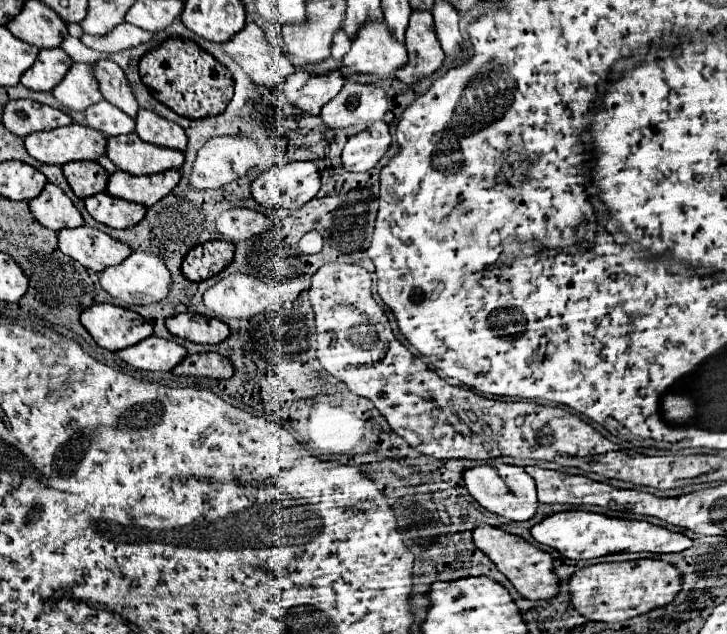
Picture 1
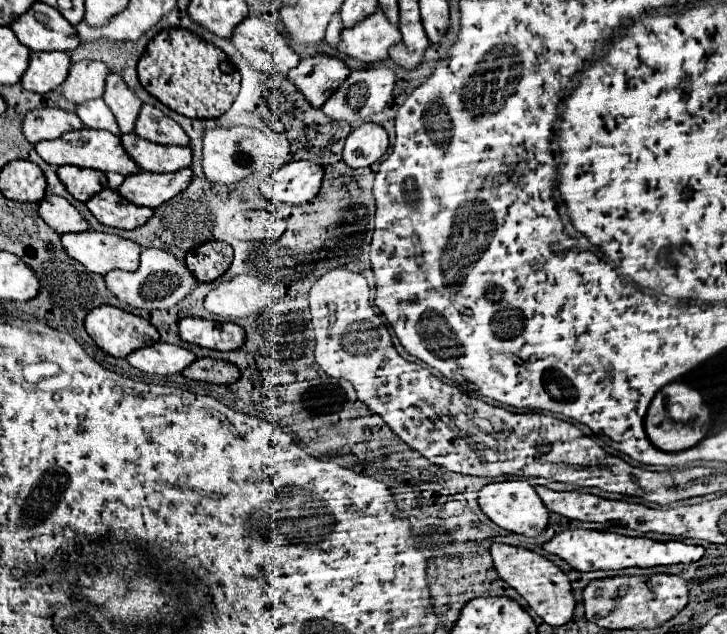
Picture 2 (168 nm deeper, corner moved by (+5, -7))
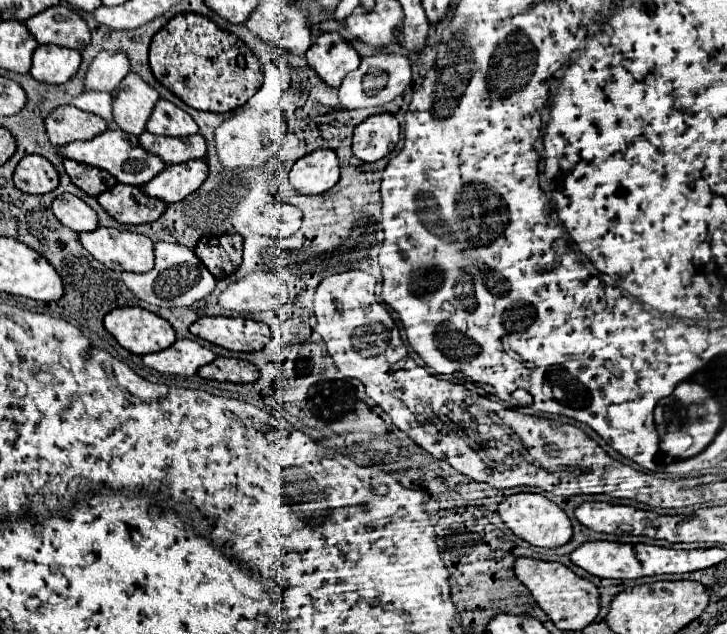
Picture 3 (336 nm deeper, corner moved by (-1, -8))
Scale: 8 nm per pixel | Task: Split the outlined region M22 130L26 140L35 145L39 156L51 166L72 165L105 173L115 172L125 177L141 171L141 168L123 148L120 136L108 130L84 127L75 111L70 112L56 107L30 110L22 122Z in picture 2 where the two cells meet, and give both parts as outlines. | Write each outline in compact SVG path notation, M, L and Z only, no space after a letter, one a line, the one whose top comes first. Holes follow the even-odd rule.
M56 107L30 110L22 122L23 134L33 145L51 141L67 132L83 129L84 124L74 112Z
M83 127L65 133L59 138L51 141L41 141L34 144L39 156L54 167L72 165L79 168L100 170L101 172L115 172L122 176L132 176L141 171L137 163L129 157L123 148L120 136L108 132L108 130L97 130Z

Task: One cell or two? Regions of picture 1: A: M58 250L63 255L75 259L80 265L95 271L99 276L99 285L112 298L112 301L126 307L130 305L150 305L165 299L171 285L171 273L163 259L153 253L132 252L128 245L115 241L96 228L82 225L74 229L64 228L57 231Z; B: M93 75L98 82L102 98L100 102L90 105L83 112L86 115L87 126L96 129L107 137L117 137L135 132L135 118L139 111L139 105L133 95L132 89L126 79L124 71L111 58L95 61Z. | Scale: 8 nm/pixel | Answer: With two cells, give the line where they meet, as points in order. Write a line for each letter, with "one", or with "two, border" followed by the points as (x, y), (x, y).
A: two, border (132, 253), (119, 263), (107, 266), (98, 274)
B: two, border (103, 97), (118, 107), (134, 118)

